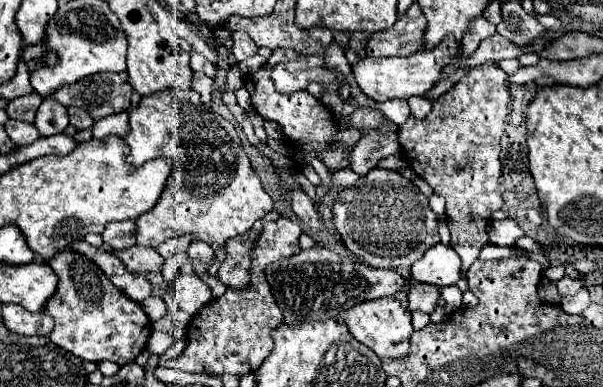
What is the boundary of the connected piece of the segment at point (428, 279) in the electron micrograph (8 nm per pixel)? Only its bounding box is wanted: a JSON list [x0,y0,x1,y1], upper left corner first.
[411,243,461,285]

